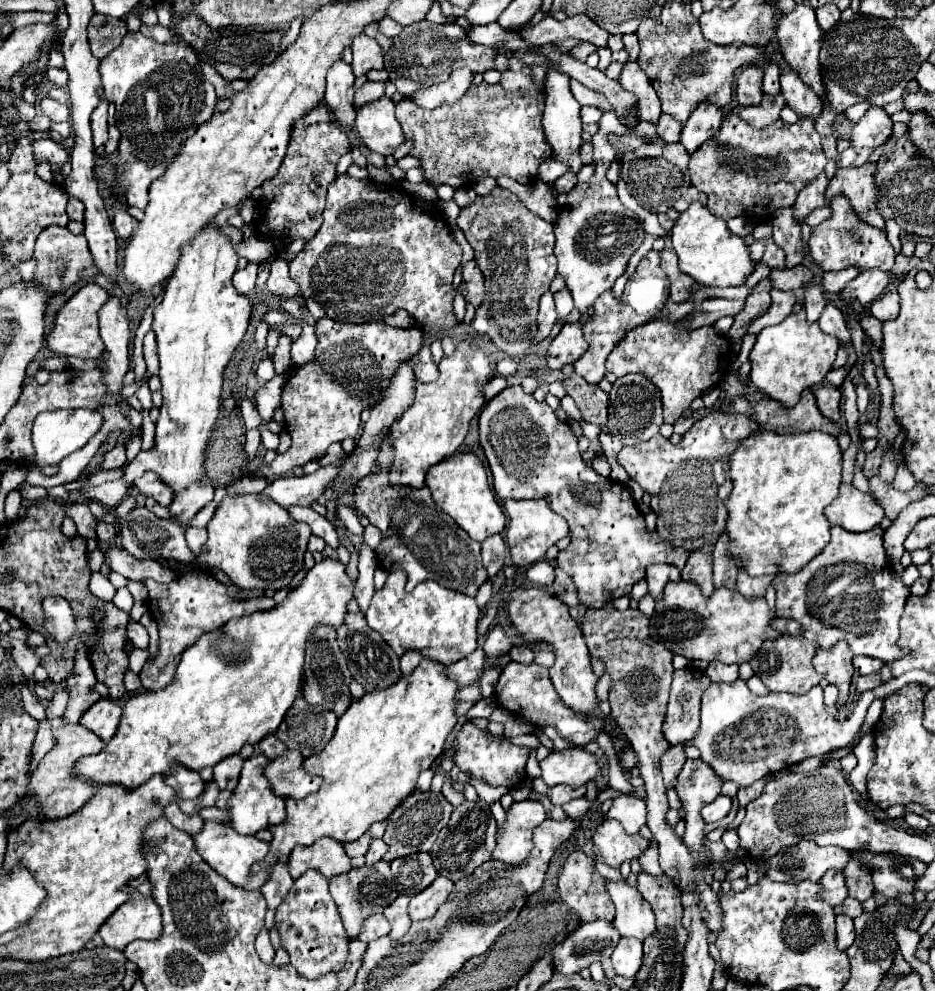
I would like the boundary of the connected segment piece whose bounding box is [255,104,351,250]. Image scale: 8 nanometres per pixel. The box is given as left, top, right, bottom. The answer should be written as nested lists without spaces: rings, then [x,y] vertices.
[[[321,104],[301,116],[301,120],[293,124],[287,154],[279,166],[279,172],[263,184],[263,200],[259,204],[261,214],[259,222],[255,222],[255,230],[257,224],[263,230],[257,230],[257,234],[271,240],[277,250],[285,248],[295,238],[313,238],[323,224],[321,214],[325,210],[327,186],[337,178],[335,166],[339,158],[349,152],[349,148],[349,140],[333,122],[327,104]]]

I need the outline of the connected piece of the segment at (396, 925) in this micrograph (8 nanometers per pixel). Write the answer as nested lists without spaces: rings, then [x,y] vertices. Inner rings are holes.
[[[399,896],[391,906],[387,906],[383,910],[385,918],[391,924],[389,938],[393,938],[393,940],[403,938],[407,934],[409,926],[411,926],[411,920],[409,920],[409,914],[407,914],[407,904],[409,904],[409,898],[407,896]]]

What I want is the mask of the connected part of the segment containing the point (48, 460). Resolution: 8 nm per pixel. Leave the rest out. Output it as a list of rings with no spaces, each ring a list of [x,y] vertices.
[[[81,408],[81,410],[53,410],[53,412],[41,412],[41,414],[35,418],[33,432],[31,432],[35,454],[33,454],[33,458],[29,460],[27,470],[43,470],[45,466],[57,466],[65,456],[69,456],[69,454],[73,454],[75,450],[83,448],[83,446],[99,432],[101,422],[103,422],[101,412],[87,410],[87,408]]]

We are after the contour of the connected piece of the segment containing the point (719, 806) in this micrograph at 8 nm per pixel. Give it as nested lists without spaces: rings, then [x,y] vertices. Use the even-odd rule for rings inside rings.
[[[717,796],[717,800],[713,800],[713,804],[707,804],[701,810],[701,816],[705,816],[707,822],[719,822],[723,820],[731,810],[731,798],[729,796]]]

